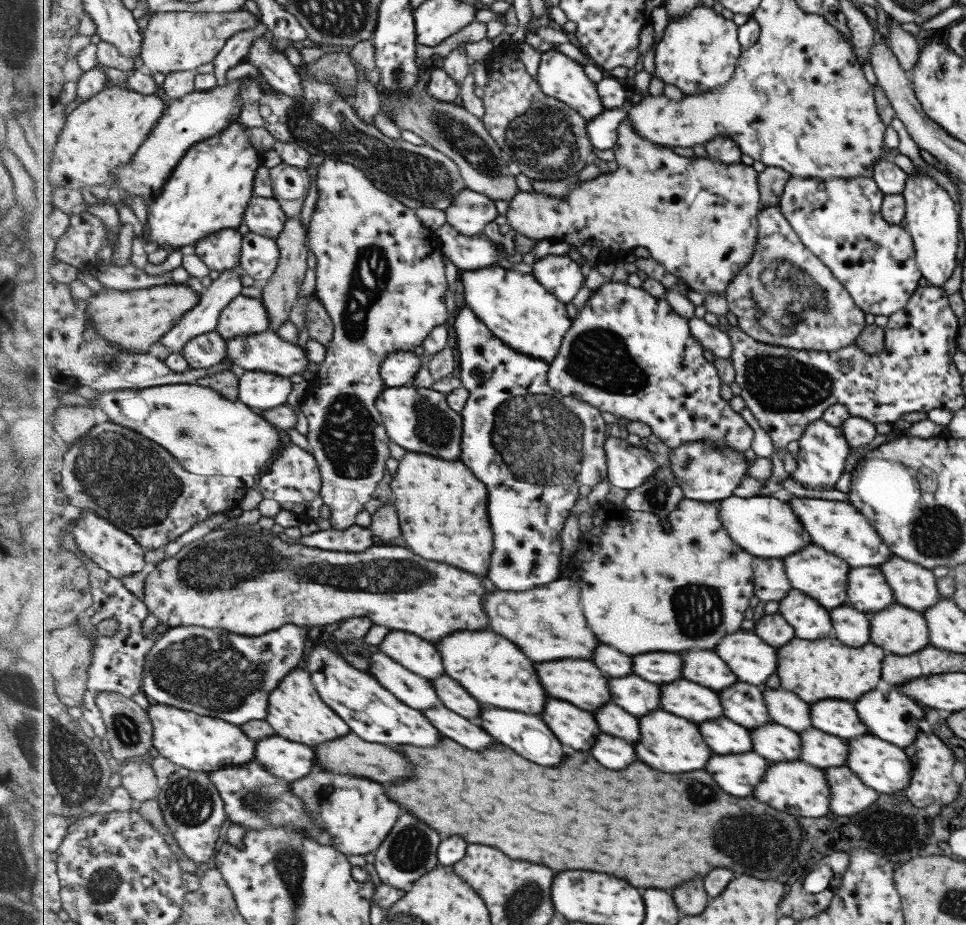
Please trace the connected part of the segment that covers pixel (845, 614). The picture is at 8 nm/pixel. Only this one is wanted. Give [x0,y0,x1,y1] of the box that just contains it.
[827,604,869,647]

